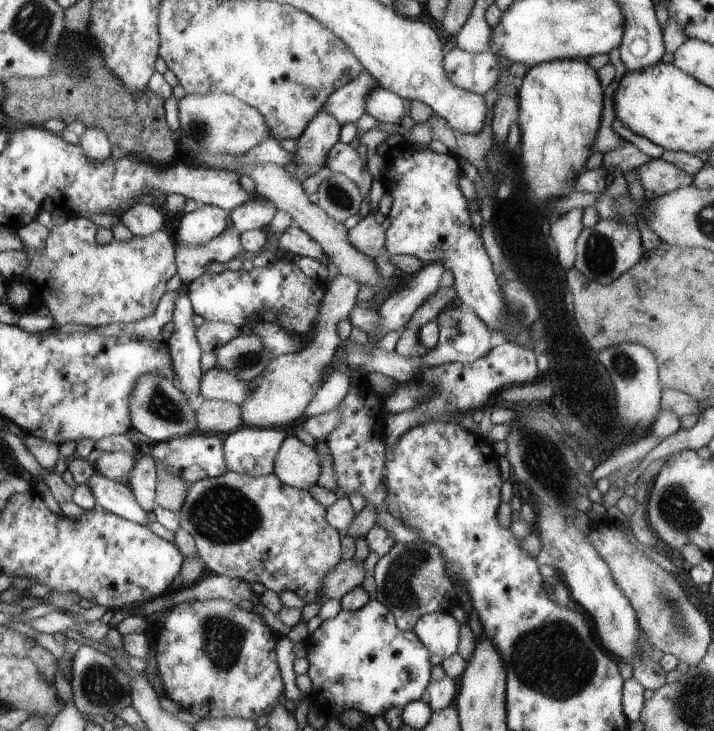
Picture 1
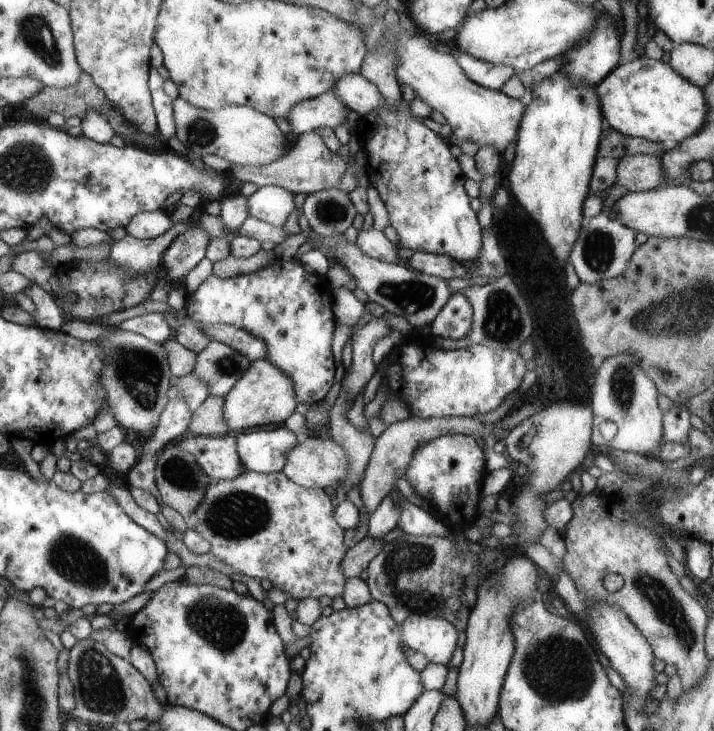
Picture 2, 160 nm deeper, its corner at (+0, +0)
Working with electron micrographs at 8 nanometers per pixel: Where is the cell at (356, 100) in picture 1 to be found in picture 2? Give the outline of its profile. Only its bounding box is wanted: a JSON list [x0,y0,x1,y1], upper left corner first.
[288,92,348,136]

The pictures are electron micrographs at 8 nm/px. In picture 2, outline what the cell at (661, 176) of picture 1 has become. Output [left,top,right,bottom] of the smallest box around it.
[615,154,666,193]

